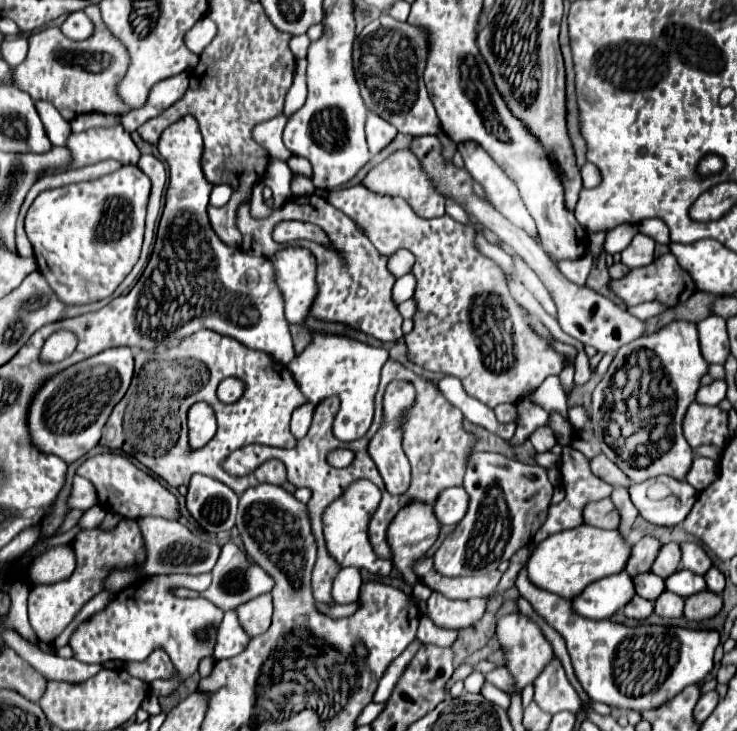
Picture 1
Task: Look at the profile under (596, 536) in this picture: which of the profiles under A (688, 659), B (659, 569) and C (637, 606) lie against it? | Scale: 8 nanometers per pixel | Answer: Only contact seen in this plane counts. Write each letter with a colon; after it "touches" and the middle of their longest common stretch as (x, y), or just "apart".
A: touches (543, 588)
B: apart
C: apart

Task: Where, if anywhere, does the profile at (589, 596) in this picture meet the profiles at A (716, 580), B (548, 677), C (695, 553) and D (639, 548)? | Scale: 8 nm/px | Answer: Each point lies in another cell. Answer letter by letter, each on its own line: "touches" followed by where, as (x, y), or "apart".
A: apart
B: apart
C: apart
D: touches (627, 573)

